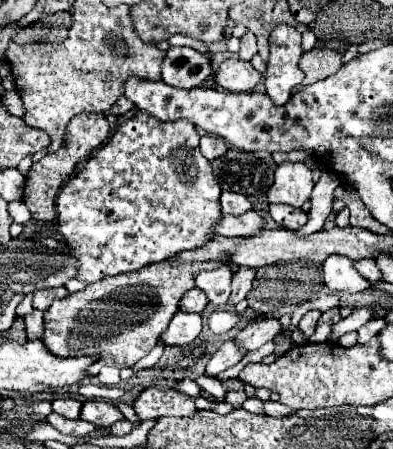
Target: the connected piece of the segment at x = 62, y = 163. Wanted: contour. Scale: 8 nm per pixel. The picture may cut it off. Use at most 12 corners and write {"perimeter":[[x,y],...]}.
{"perimeter":[[78,114],[56,154],[34,162],[24,204],[38,222],[78,164],[110,134],[106,116]]}

